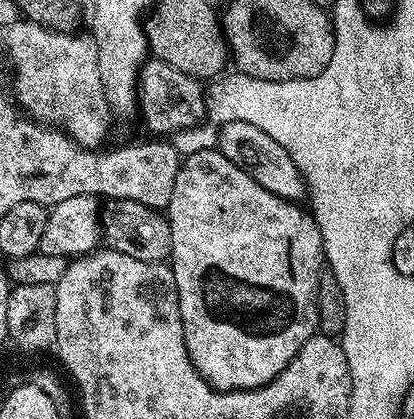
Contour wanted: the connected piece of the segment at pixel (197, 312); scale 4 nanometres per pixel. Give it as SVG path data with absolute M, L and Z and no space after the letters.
M216 148L204 149L198 153L190 153L182 160L179 171L175 175L175 191L171 191L171 199L167 216L171 227L171 255L169 261L175 275L175 287L179 295L179 311L183 323L183 335L187 343L187 351L191 355L191 363L207 379L213 389L232 391L234 389L257 389L275 379L295 359L299 347L307 343L318 332L317 328L317 283L323 272L323 250L321 232L312 212L301 210L300 204L285 201L275 196L267 187L259 187L247 171L235 167L231 159L227 159Z

